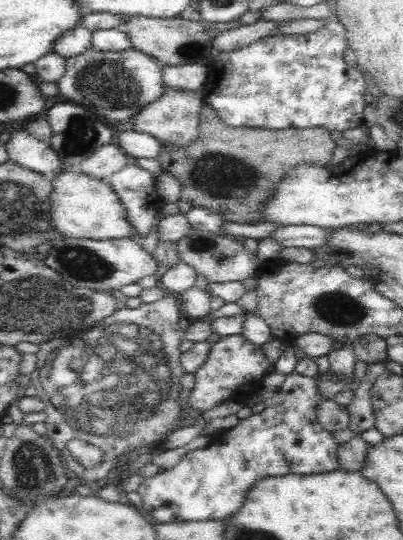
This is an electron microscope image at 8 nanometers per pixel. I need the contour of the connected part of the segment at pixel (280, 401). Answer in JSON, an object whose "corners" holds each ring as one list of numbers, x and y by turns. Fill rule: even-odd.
{"corners":[[274,371,262,380,260,396,266,405,261,413,240,420,237,425,226,429,220,436,213,435,206,447,188,452,172,468,162,469,150,478,143,478,135,489,142,499,139,511,156,523,198,522,208,521,210,518,218,521,230,516,242,506,248,487,253,486,253,483,260,478,287,476,289,473,306,476,338,468,336,457,338,446,334,444,328,430,317,422,315,416,316,405,322,401,317,395,315,376,306,377,294,372,283,374]]}

